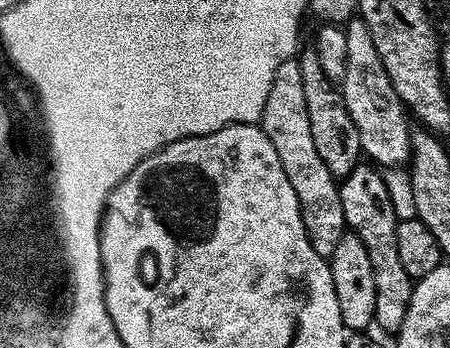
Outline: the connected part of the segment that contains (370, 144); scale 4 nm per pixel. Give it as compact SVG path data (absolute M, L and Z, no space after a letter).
M352 18L345 27L349 63L345 65L341 91L349 118L353 118L353 126L357 126L362 155L383 170L403 168L411 158L413 128L407 125L409 113L397 90L393 90L389 74L385 74L385 62L381 62L381 54L377 54L377 46L373 46L373 34L369 34L369 26L362 18Z

